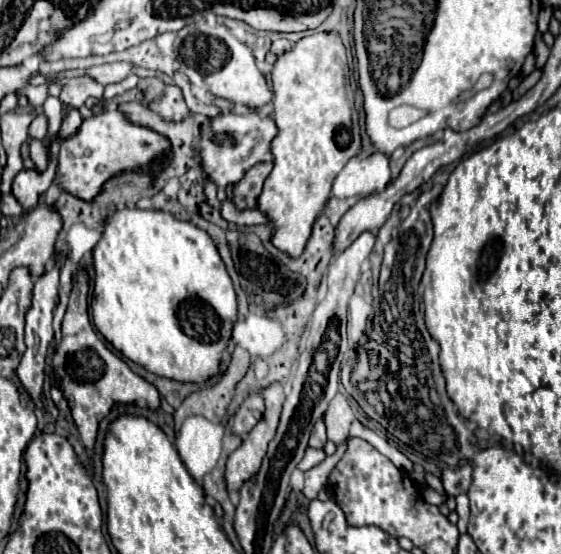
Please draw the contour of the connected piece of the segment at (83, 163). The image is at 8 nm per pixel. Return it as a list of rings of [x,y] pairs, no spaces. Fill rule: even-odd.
[[[106,109],[100,115],[84,119],[78,135],[62,143],[58,159],[60,187],[76,197],[90,201],[96,197],[96,193],[100,193],[100,187],[106,179],[118,175],[124,169],[144,169],[168,149],[170,143],[158,133],[128,123],[118,109]]]

